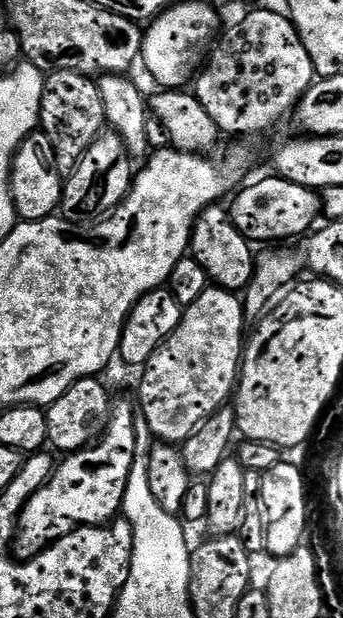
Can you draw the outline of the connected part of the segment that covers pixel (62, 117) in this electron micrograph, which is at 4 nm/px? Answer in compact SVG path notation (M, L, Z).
M78 72L48 74L40 105L40 126L56 153L58 172L62 176L71 175L92 139L106 126L99 85L89 75Z

